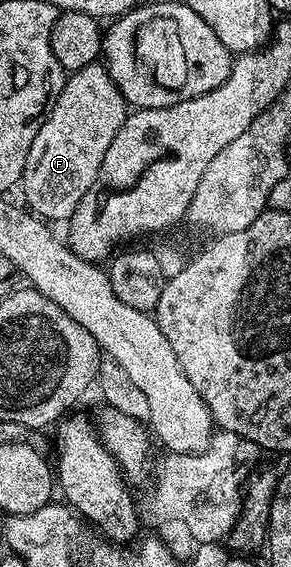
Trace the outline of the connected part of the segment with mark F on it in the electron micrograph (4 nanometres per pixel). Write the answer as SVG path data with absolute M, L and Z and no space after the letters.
M92 64L74 70L65 79L65 86L59 92L47 120L39 128L35 140L31 144L31 152L27 152L27 164L19 183L19 190L25 193L24 205L33 214L50 223L68 220L75 212L79 200L95 184L95 176L99 176L99 168L103 164L103 156L107 148L111 148L111 140L115 140L115 132L125 122L127 103L119 88L111 80L104 65Z

